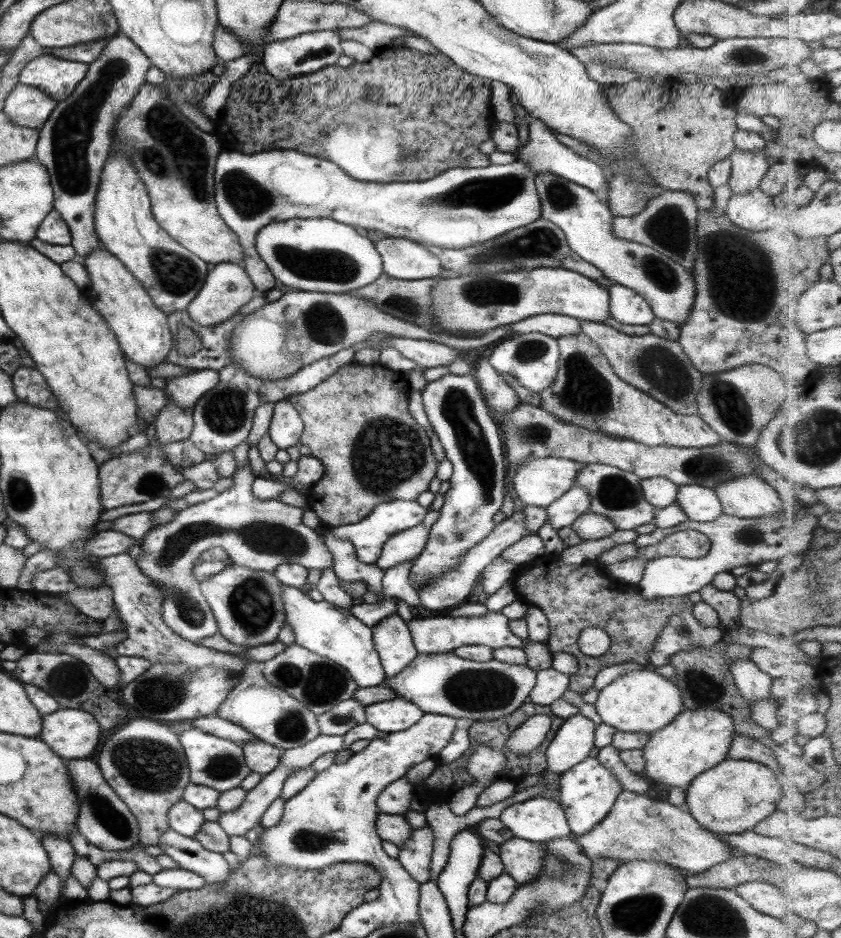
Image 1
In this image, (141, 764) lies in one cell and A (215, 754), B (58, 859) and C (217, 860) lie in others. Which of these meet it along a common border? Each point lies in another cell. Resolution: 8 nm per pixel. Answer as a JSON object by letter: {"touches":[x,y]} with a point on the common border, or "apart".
{"A":{"touches":[184,755]},"B":{"touches":[70,846]},"C":{"touches":[161,835]}}

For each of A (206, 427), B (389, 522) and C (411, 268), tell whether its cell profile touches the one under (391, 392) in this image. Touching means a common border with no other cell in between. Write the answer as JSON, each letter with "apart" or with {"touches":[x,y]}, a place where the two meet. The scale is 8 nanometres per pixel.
{"A":{"touches":[319,382]},"B":{"touches":[372,509]},"C":"apart"}

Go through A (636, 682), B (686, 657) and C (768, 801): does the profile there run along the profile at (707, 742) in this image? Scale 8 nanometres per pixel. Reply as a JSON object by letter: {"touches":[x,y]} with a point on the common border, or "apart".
{"A":{"touches":[667,723]},"B":{"touches":[718,711]},"C":{"touches":[704,771]}}

